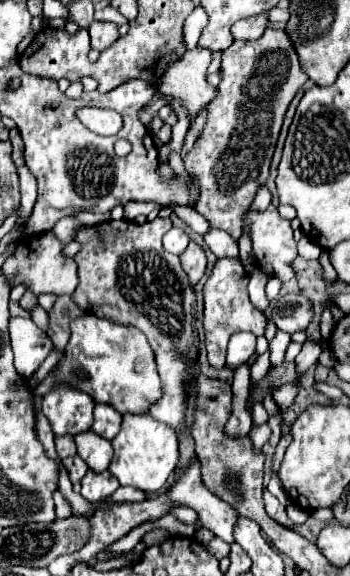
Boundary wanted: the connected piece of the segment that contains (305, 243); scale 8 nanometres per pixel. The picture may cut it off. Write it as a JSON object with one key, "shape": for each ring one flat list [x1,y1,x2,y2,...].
{"shape":[[305,235,297,243,297,251,298,255,306,260,316,260,319,259,322,248]]}

